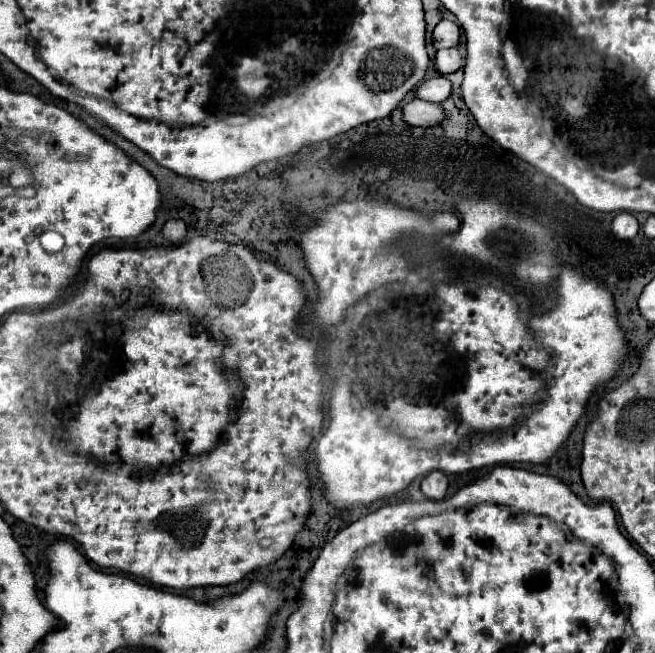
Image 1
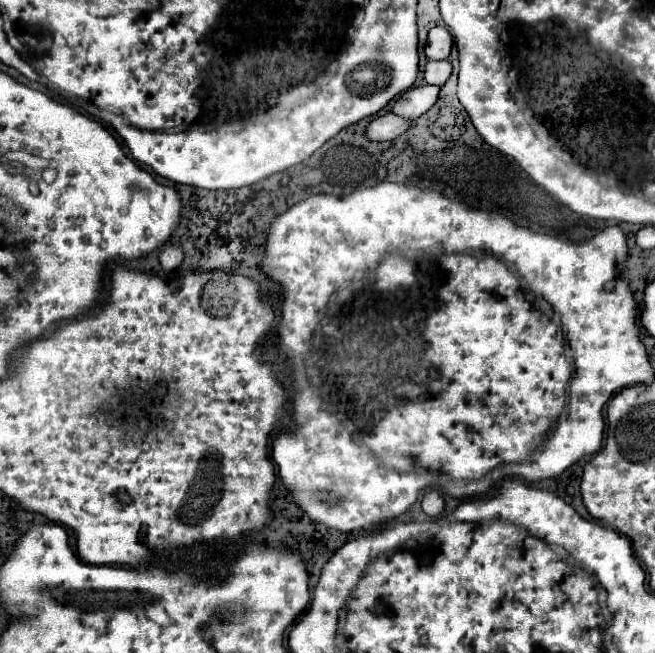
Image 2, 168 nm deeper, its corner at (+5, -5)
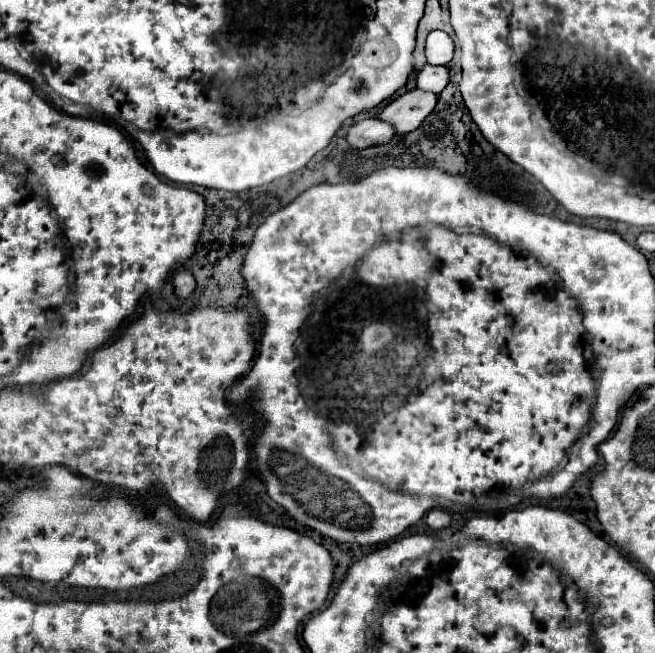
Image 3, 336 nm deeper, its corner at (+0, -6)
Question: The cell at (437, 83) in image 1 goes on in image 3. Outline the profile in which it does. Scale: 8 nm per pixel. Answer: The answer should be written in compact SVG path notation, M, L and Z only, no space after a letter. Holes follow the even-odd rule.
M410 90L396 100L392 100L380 114L380 120L394 124L396 132L412 132L416 130L422 120L434 110L438 102L438 94L426 90Z

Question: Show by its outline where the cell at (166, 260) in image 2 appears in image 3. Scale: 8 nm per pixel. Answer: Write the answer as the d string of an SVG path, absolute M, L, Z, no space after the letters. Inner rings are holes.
M180 268L180 270L174 272L174 286L176 286L176 296L184 300L194 292L196 282L194 282L194 276L188 270Z

